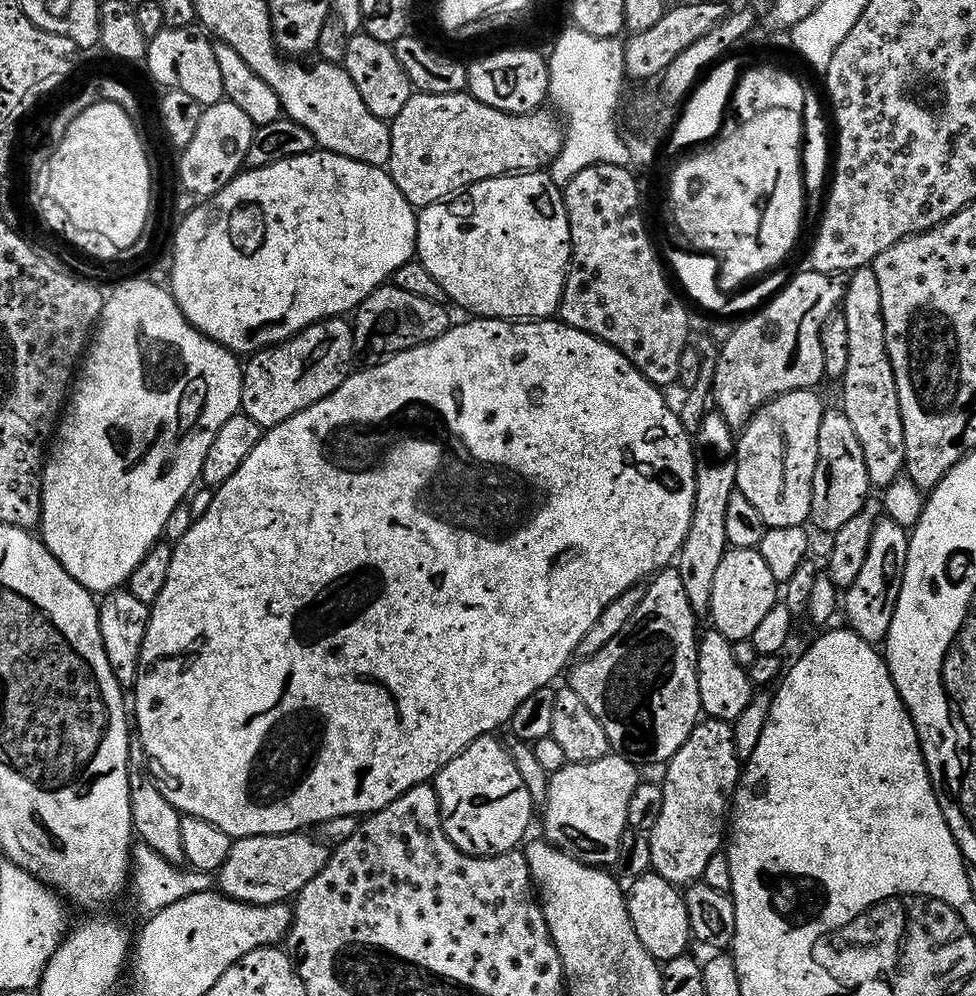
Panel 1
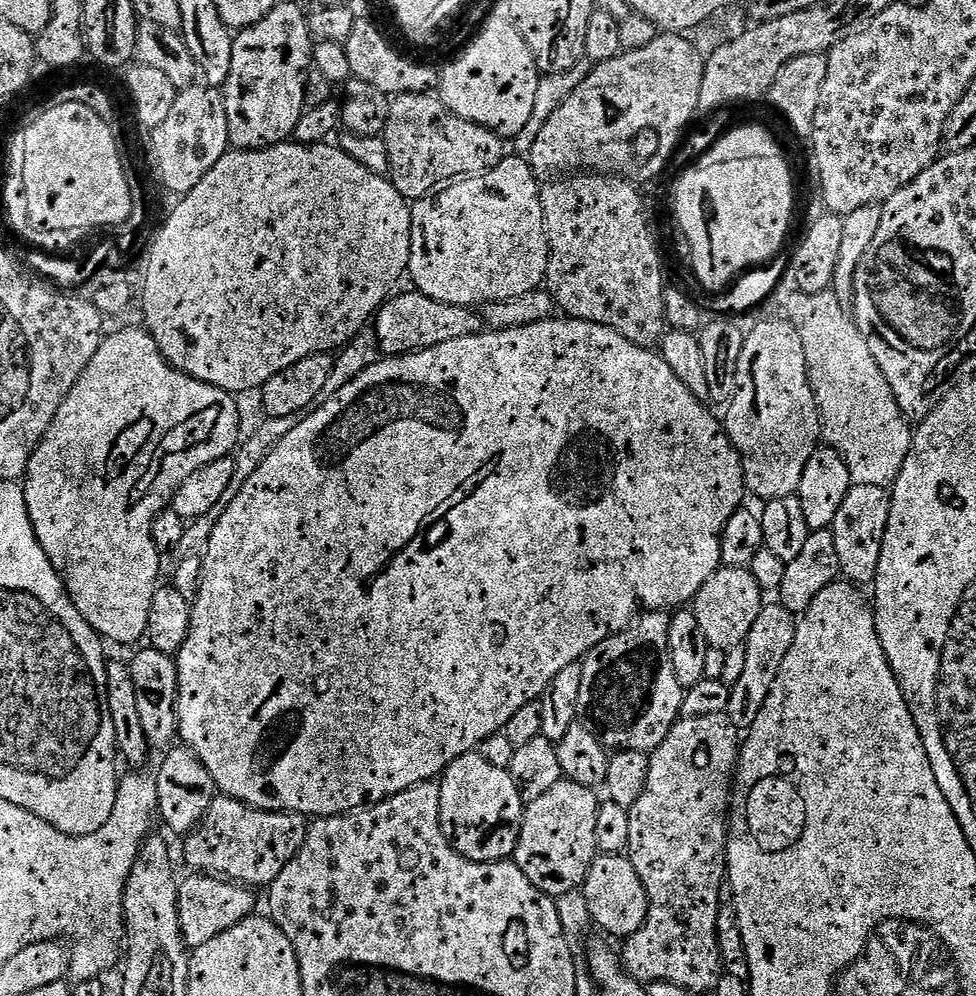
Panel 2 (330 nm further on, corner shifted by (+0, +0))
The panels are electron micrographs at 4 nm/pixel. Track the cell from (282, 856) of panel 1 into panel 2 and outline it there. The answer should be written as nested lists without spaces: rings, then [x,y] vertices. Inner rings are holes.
[[[188,874],[179,881],[180,897],[178,898],[178,914],[180,915],[180,933],[184,935],[184,943],[189,949],[210,942],[218,934],[238,926],[247,916],[257,911],[253,889],[225,880],[219,876],[207,874]]]

